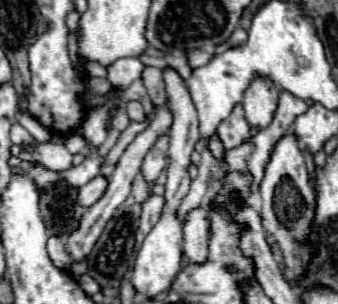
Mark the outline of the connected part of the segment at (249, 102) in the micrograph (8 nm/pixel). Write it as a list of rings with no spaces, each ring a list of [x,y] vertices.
[[[256,76],[250,82],[242,98],[242,106],[250,126],[264,130],[272,122],[274,110],[278,106],[278,94],[280,88],[270,78]]]

